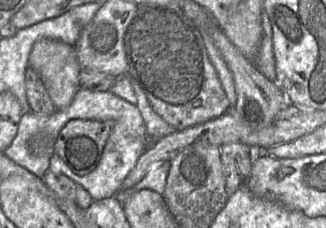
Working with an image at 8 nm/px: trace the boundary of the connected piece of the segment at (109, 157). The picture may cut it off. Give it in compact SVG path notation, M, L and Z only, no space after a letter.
M127 64L126 76L117 77L115 83L112 85L110 90L91 91L86 88L80 87L70 105L67 106L66 108L61 109L61 111L65 112L65 114L69 117L69 120L82 119L82 120L114 121L114 127L109 134L99 163L91 173L84 176L79 176L75 174L56 153L54 153L50 158L49 162L50 170L64 174L77 184L81 185L84 189L86 189L86 191L89 192L93 200L100 200L115 196L115 194L121 189L122 182L129 174L129 172L134 168L137 160L148 146L148 135L146 132L146 126L143 121L142 115L136 106L137 97L133 90L132 80L134 79L128 73L128 64Z

